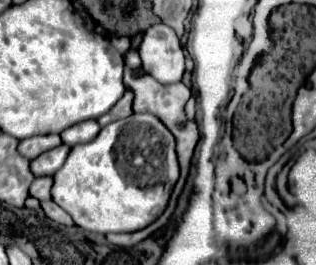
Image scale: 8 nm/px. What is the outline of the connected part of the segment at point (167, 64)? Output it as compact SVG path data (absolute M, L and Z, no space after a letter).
M163 23L151 25L139 45L143 71L159 83L177 83L185 71L185 55L175 31Z

